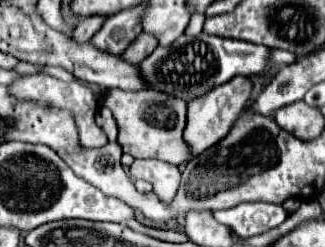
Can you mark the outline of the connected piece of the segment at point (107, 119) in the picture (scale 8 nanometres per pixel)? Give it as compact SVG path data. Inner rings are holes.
M101 107L97 111L97 123L103 127L103 131L107 133L109 139L115 139L117 137L117 123L115 123L115 117L113 117L113 113L109 109Z

